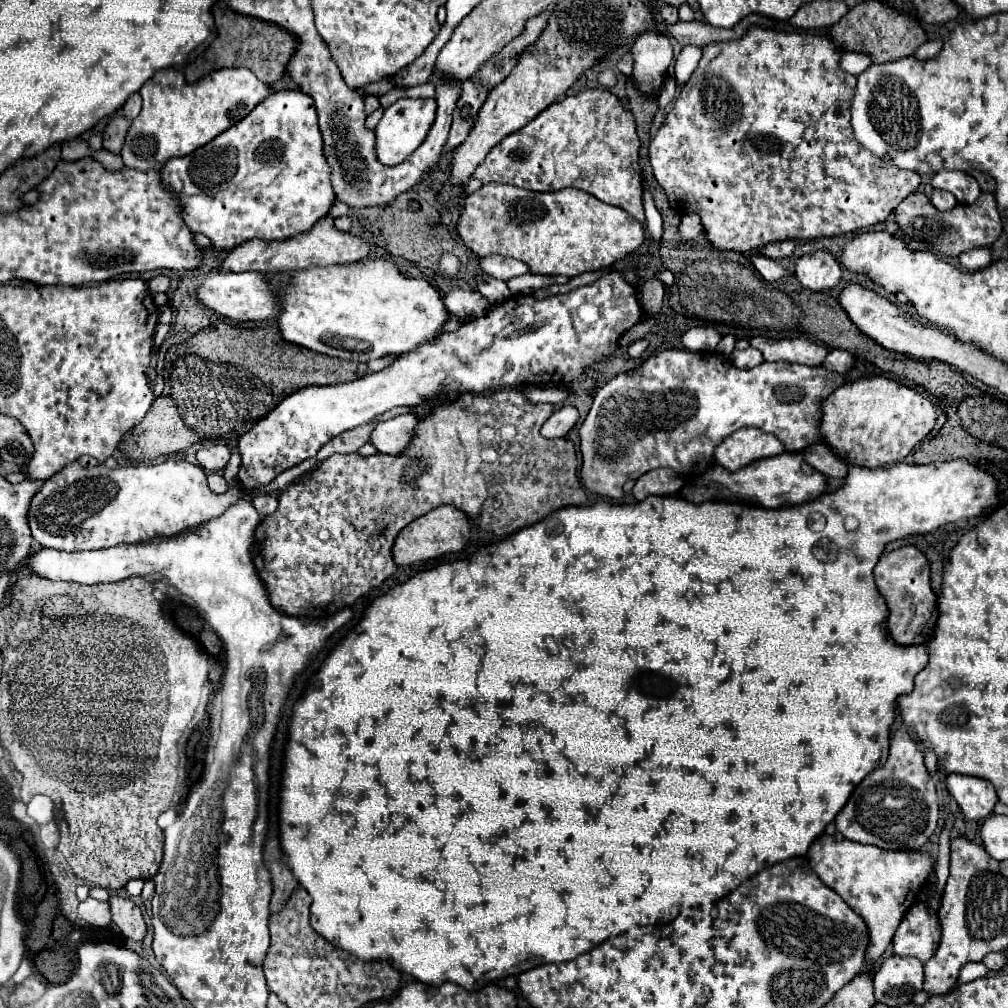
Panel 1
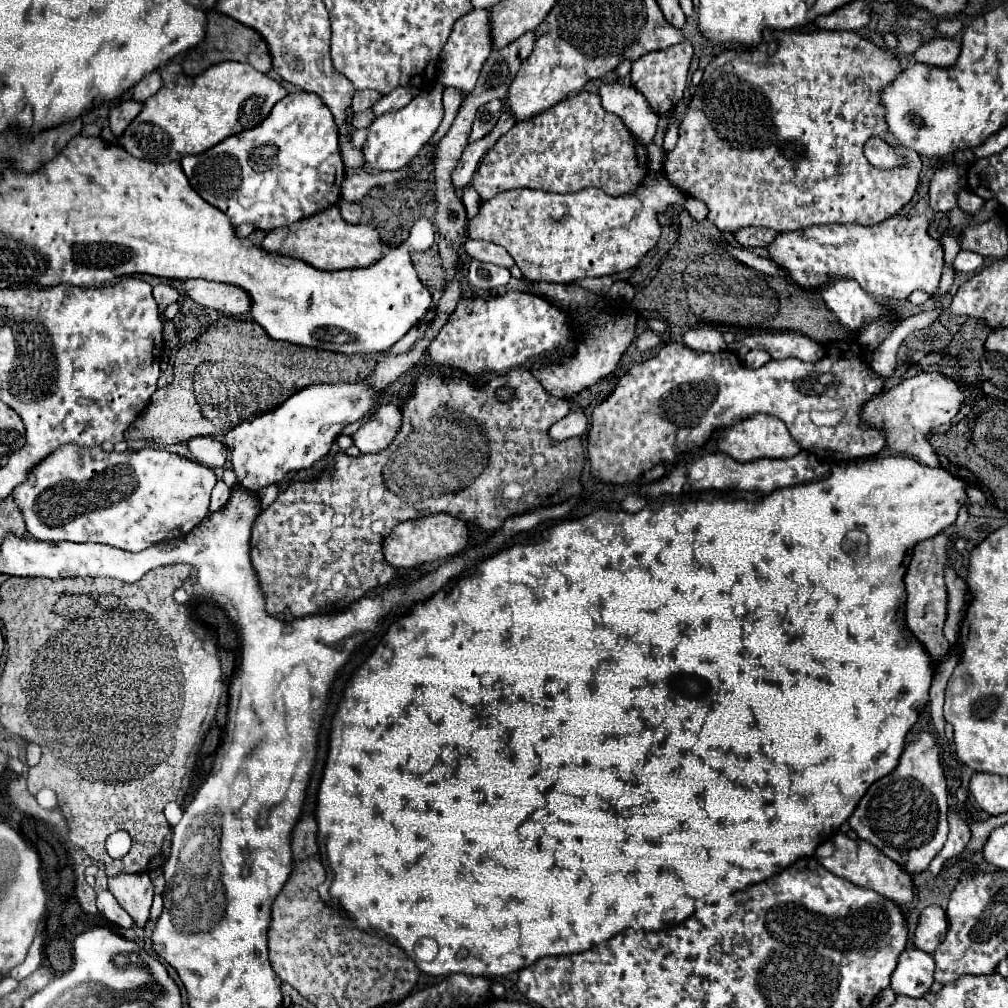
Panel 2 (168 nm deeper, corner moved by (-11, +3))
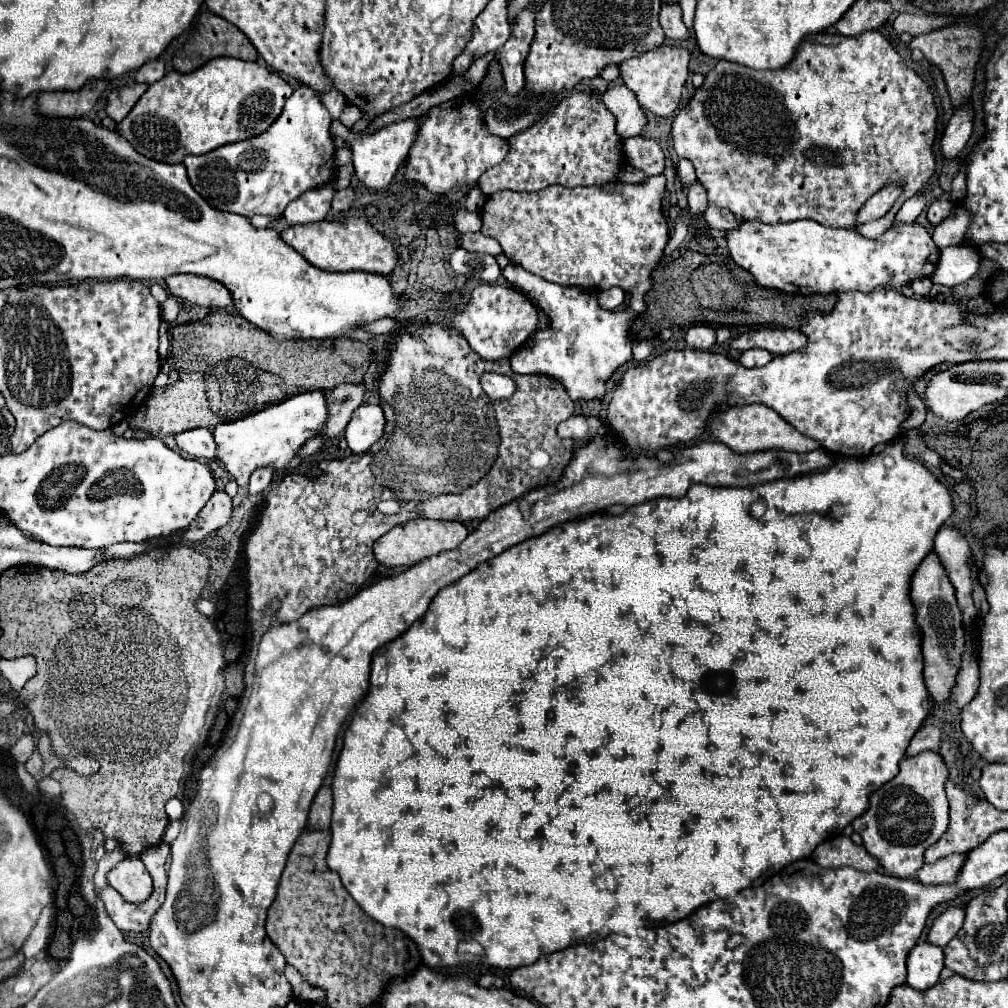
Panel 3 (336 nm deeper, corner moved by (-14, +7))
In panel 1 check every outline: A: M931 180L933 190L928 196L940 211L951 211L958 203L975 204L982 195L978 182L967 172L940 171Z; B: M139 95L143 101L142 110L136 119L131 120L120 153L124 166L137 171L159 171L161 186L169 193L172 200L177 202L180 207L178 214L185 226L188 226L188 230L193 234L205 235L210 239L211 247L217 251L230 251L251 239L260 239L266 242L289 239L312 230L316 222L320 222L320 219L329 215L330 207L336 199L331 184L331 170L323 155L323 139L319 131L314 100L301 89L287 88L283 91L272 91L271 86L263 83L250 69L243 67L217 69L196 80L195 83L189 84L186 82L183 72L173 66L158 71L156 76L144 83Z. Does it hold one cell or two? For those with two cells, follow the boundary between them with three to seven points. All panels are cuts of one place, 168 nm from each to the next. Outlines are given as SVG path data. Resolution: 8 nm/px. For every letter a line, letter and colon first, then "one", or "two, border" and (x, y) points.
A: two, border (933, 189), (948, 190), (958, 202)
B: two, border (271, 90), (241, 119), (191, 152), (173, 156), (159, 170)

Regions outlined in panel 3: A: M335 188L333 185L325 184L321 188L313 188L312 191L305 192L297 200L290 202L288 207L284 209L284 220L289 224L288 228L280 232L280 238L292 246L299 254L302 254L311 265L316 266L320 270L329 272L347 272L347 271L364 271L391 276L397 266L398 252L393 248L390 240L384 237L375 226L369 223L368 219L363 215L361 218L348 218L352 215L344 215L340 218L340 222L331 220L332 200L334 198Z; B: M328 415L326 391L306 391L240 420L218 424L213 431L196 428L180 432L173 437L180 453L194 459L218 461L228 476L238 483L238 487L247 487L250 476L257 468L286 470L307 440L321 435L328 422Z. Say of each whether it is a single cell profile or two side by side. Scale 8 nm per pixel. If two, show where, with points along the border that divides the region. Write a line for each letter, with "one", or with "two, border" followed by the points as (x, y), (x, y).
A: two, border (329, 217), (305, 224), (289, 225)
B: two, border (213, 431), (212, 437), (216, 445), (215, 460)

